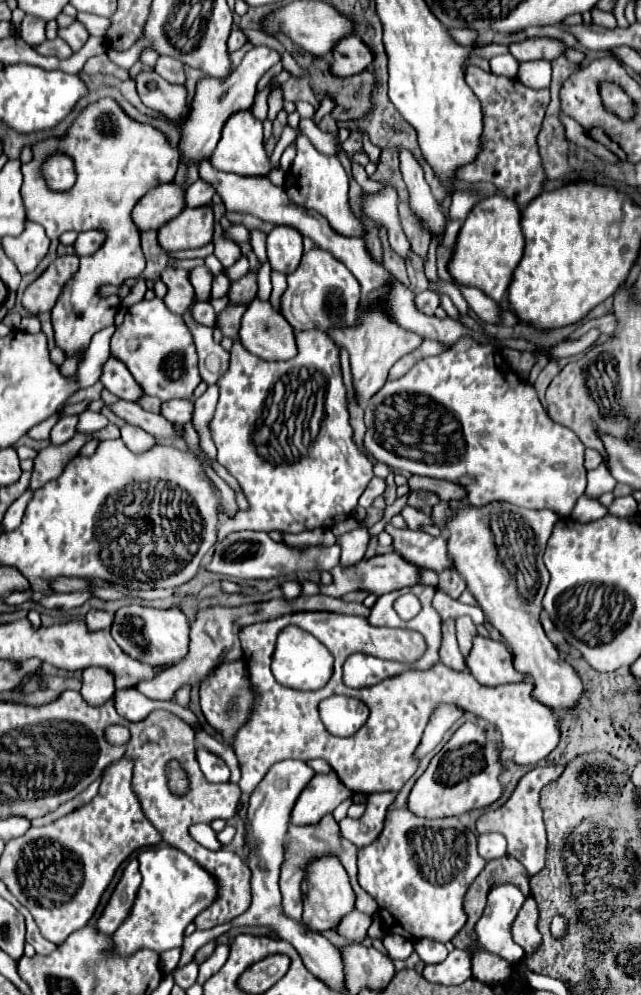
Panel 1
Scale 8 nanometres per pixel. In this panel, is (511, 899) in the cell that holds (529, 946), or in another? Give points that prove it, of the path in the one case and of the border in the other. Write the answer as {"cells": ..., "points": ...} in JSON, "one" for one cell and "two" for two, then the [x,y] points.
{"cells":"two","points":[[525,955],[524,949],[518,946],[512,938],[511,925],[527,897]]}

